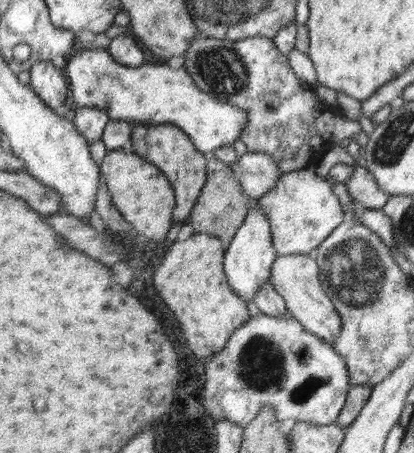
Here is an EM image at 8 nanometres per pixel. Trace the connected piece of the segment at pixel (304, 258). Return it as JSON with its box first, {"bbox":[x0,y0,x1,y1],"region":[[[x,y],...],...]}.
{"bbox":[270,254,342,344],"region":[[[313,254],[276,256],[271,266],[270,284],[285,300],[286,308],[304,329],[331,344],[341,332],[342,319],[319,281],[319,266]]]}

